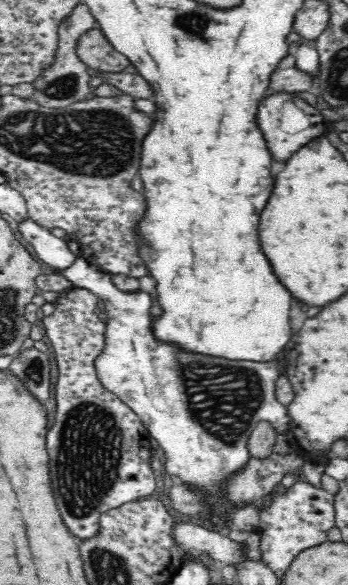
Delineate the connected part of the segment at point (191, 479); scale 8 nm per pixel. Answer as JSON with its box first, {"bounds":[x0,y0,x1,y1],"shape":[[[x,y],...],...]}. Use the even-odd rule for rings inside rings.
{"bounds":[51,257,290,526],"shape":[[[82,257],[79,260],[76,260],[76,262],[71,264],[69,267],[52,267],[51,270],[53,273],[67,278],[73,287],[88,290],[100,298],[102,302],[104,302],[105,310],[108,315],[108,320],[106,320],[107,327],[104,332],[104,346],[102,349],[102,354],[96,358],[93,364],[95,366],[95,373],[97,374],[98,380],[103,384],[106,390],[114,393],[120,400],[130,405],[130,408],[142,419],[142,422],[147,428],[151,438],[156,440],[159,444],[159,447],[164,451],[165,457],[167,458],[165,462],[166,472],[168,472],[168,474],[170,474],[172,477],[175,475],[181,476],[182,482],[188,485],[194,485],[194,487],[198,487],[201,492],[205,492],[205,494],[207,494],[206,501],[208,501],[208,505],[210,505],[210,510],[208,511],[214,513],[214,515],[212,514],[211,516],[211,524],[216,526],[216,512],[218,509],[225,510],[226,505],[221,502],[219,484],[228,475],[231,475],[241,466],[247,464],[247,460],[249,459],[249,452],[245,444],[247,443],[247,438],[250,436],[250,433],[255,430],[256,426],[258,426],[260,422],[267,422],[269,426],[275,430],[275,432],[281,434],[286,434],[287,430],[290,428],[290,417],[287,415],[286,407],[275,399],[275,384],[278,378],[281,376],[280,367],[278,367],[278,358],[274,358],[274,360],[268,360],[268,362],[236,362],[234,360],[222,360],[222,358],[218,360],[218,358],[210,358],[210,356],[194,356],[194,354],[184,354],[184,351],[178,351],[177,348],[173,348],[173,346],[170,346],[169,344],[158,342],[154,338],[151,329],[151,320],[153,318],[150,316],[152,295],[146,292],[146,290],[140,289],[136,290],[136,292],[125,292],[124,290],[121,290],[113,282],[111,273],[107,273],[99,267],[90,264]],[[200,402],[210,402],[210,404],[220,404],[220,406],[218,406],[218,408],[198,408],[198,404],[200,404]]]}

